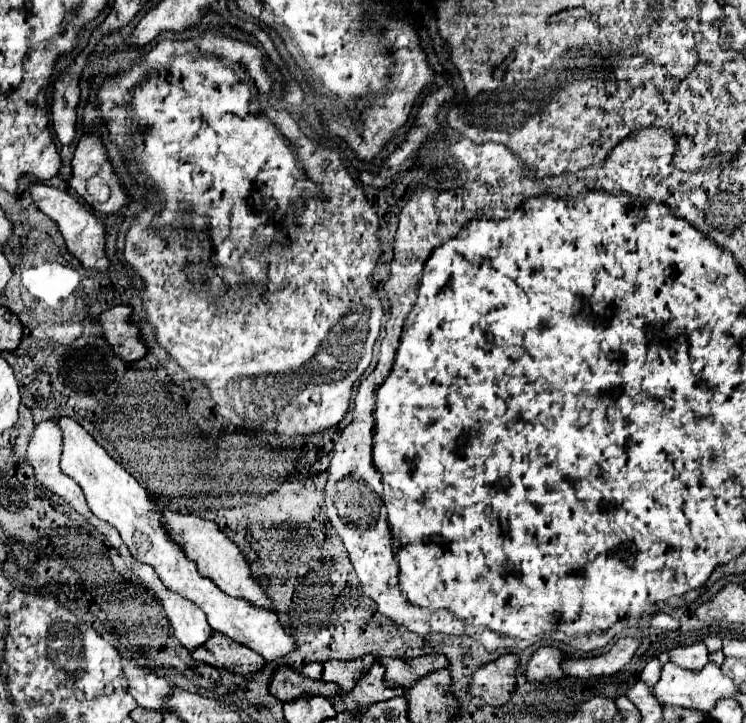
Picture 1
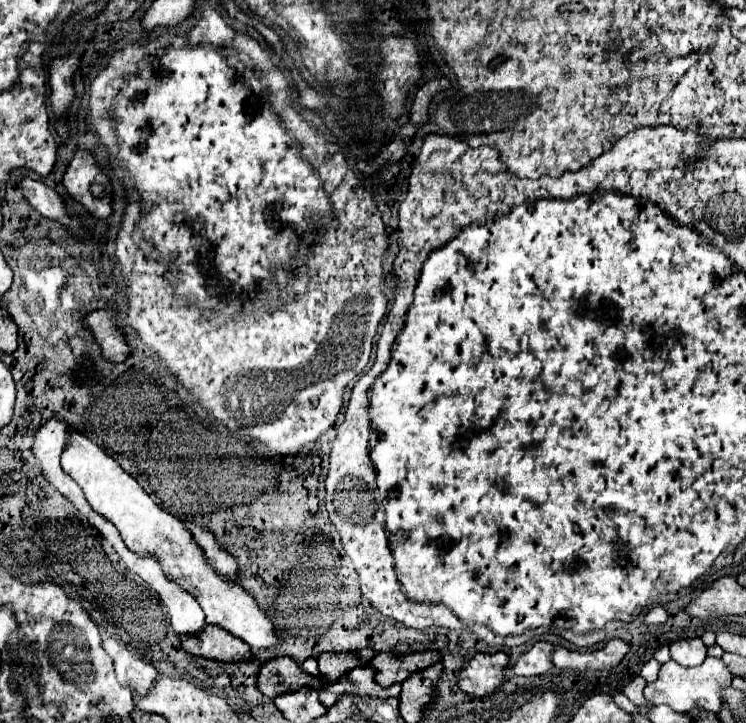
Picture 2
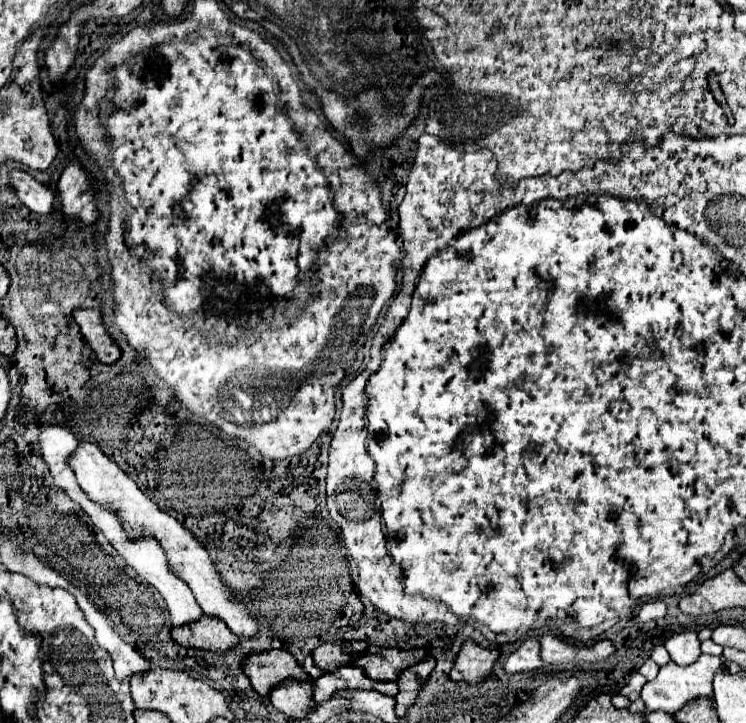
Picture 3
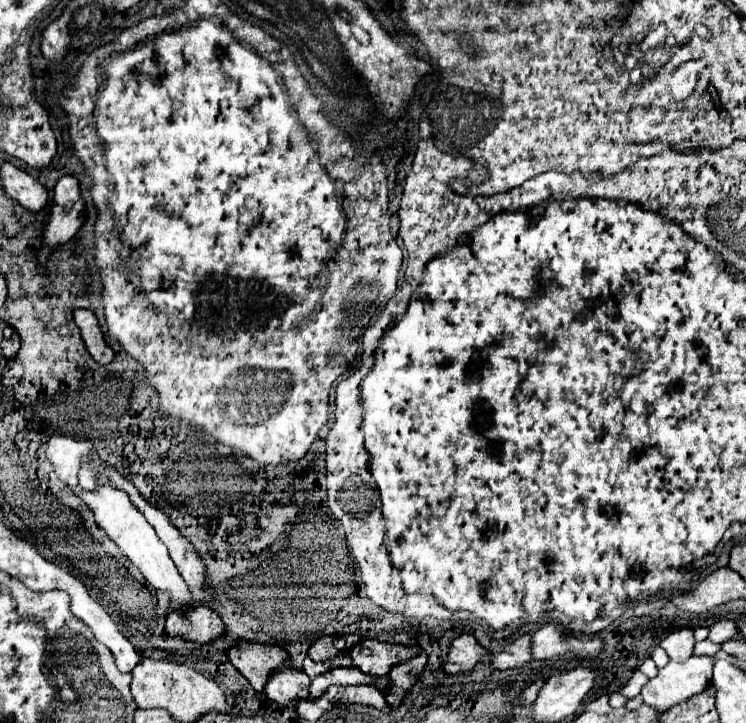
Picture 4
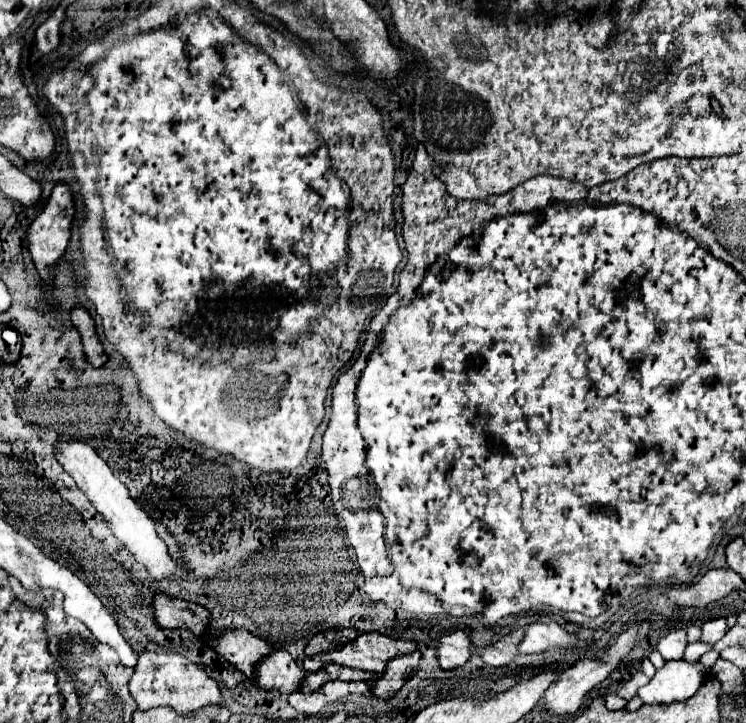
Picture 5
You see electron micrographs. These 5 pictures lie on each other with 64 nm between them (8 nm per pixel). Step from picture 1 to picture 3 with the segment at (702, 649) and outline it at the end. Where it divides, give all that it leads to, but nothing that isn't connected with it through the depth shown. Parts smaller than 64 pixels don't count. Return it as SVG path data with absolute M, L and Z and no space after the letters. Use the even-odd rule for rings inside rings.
M696 632L674 634L672 638L668 638L664 642L664 646L666 646L670 658L682 666L692 664L700 656L700 642L696 638Z

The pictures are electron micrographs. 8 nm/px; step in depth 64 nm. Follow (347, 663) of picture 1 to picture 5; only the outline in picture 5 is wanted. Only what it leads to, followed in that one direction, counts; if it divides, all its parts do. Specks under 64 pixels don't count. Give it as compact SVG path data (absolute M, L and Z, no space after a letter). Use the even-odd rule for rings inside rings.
M332 628L332 630L320 632L314 638L310 638L310 642L304 648L304 654L312 656L312 654L318 654L318 652L324 652L324 650L332 650L340 644L354 640L356 636L358 636L356 628Z

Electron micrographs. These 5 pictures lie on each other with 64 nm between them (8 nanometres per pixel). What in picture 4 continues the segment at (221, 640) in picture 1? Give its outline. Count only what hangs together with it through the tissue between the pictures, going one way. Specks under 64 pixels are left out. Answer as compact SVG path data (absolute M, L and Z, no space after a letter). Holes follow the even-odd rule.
M192 606L188 612L170 610L166 614L166 634L170 636L184 636L192 642L212 642L224 632L224 622L212 612L208 606Z

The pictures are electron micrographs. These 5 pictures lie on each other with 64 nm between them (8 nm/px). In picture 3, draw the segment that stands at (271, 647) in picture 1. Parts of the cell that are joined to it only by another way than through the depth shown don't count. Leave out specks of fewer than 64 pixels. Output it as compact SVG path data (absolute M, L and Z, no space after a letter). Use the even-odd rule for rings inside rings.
M82 442L80 448L72 454L70 458L70 466L78 478L80 488L94 500L100 504L112 502L112 508L116 508L120 512L120 518L128 530L128 534L134 538L140 532L150 532L154 534L154 538L162 544L162 548L168 554L168 562L172 566L172 570L190 586L192 594L196 596L196 602L200 604L200 608L204 610L204 614L208 616L216 616L220 620L226 622L226 626L234 632L234 634L242 634L242 636L254 636L258 632L258 622L254 616L248 614L248 610L242 604L232 602L232 594L224 588L218 572L212 566L210 556L206 554L206 550L194 540L194 536L172 516L168 516L166 512L162 512L138 486L134 480L130 480L110 458L106 458L100 448L96 444L90 442Z

